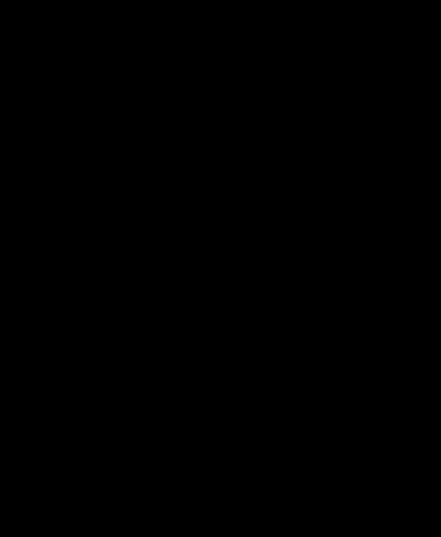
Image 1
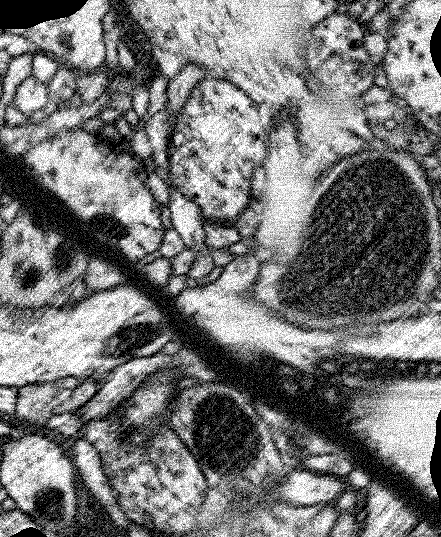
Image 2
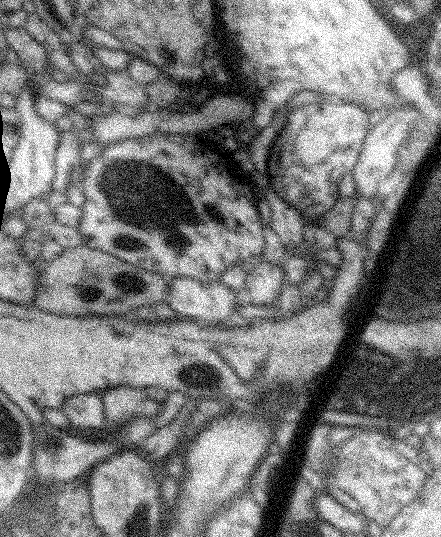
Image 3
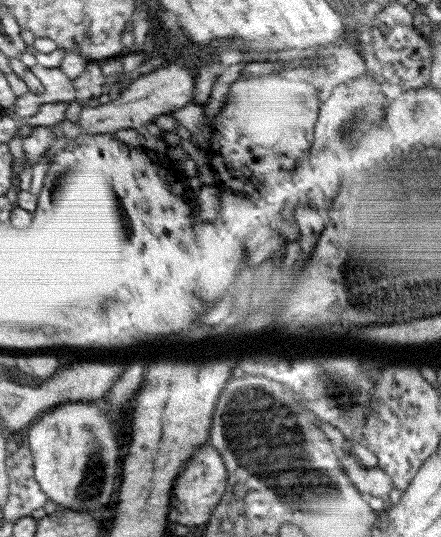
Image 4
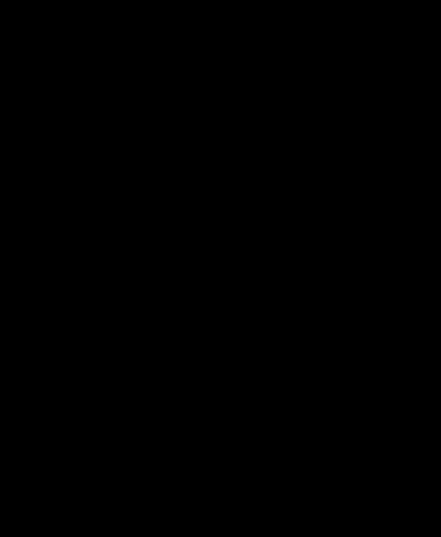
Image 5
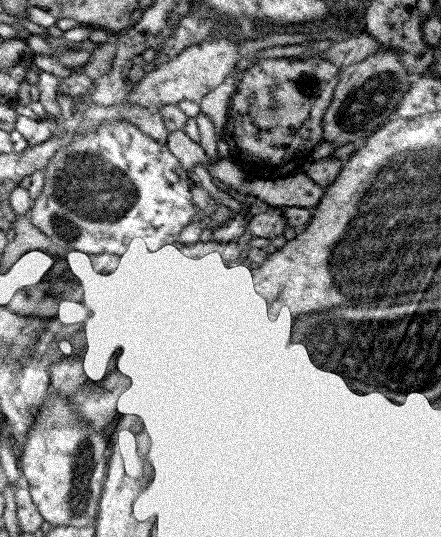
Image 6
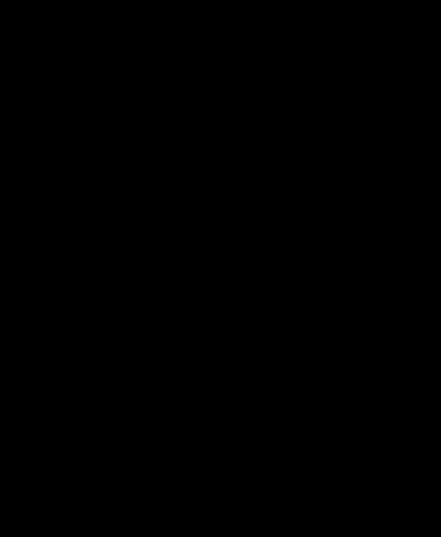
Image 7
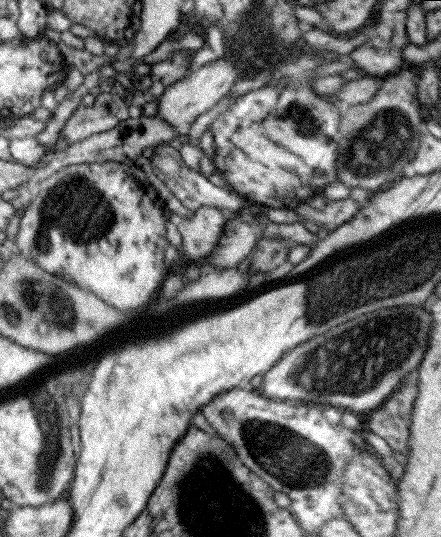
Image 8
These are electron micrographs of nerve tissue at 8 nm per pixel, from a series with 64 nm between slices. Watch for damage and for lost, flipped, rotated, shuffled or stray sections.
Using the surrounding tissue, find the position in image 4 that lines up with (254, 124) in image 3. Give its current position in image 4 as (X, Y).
(187, 105)

